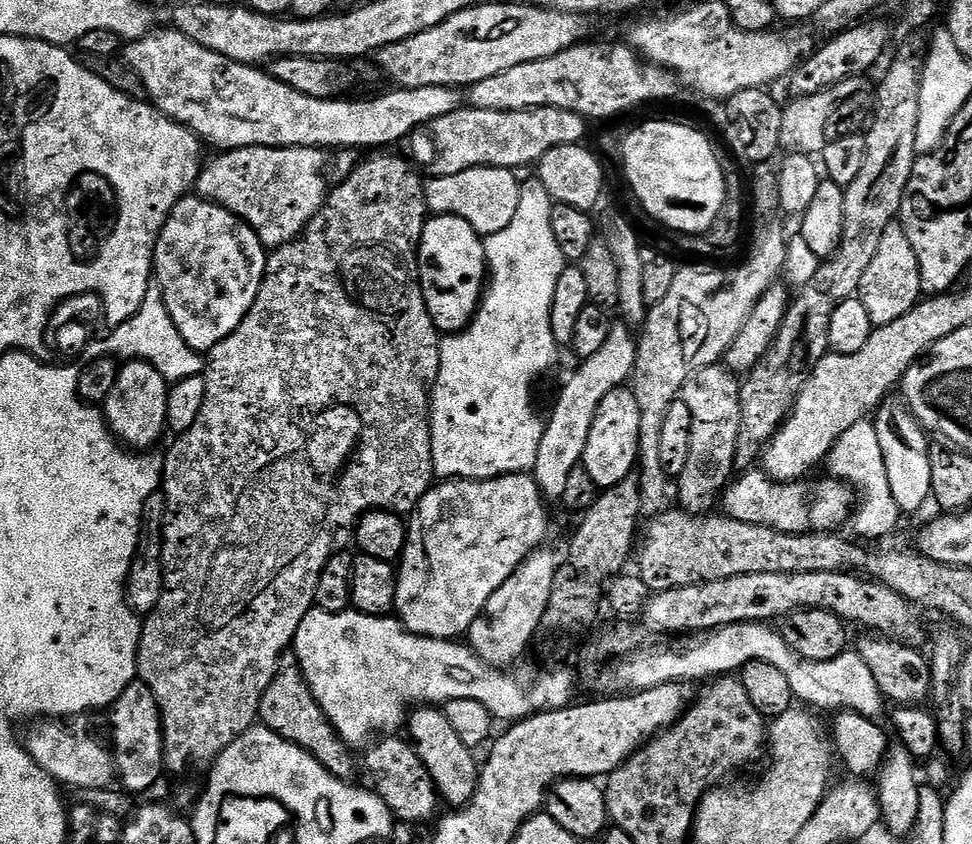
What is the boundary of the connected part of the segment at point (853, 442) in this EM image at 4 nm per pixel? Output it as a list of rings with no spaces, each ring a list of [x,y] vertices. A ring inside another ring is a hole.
[[[859,420],[846,430],[838,442],[828,452],[824,463],[828,468],[827,475],[841,480],[852,487],[859,498],[852,516],[852,527],[866,538],[882,538],[888,535],[902,519],[902,513],[890,491],[890,480],[887,477],[886,462],[883,461],[882,446],[879,445],[878,434],[873,421]]]

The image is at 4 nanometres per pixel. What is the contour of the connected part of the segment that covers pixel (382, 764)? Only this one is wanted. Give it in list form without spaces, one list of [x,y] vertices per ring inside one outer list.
[[[388,734],[377,739],[367,749],[369,752],[365,754],[364,760],[362,756],[362,772],[368,775],[367,783],[371,791],[375,792],[378,798],[382,798],[382,802],[392,811],[397,821],[405,820],[408,824],[420,824],[436,812],[436,783],[432,781],[426,766],[418,758],[415,747],[407,739],[399,740],[400,738],[399,735]]]

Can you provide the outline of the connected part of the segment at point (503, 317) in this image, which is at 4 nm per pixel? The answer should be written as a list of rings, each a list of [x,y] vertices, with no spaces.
[[[539,178],[521,183],[518,210],[514,210],[510,226],[483,237],[488,275],[476,315],[461,332],[445,335],[440,341],[438,378],[430,393],[430,419],[432,470],[441,481],[493,480],[516,472],[531,473],[536,465],[545,421],[532,405],[532,387],[556,360],[558,345],[550,330],[550,306],[554,302],[554,286],[558,286],[558,278],[566,267],[550,227],[553,203]]]

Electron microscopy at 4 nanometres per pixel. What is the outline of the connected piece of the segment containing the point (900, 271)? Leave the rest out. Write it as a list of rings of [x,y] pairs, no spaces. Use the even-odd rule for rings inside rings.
[[[894,222],[886,226],[882,243],[878,245],[878,251],[870,261],[870,266],[866,266],[866,274],[862,274],[858,298],[862,306],[866,306],[866,314],[870,314],[873,326],[895,322],[897,318],[902,318],[902,314],[906,314],[914,305],[920,303],[922,289],[918,258],[914,258],[914,246],[910,246],[899,223]]]

